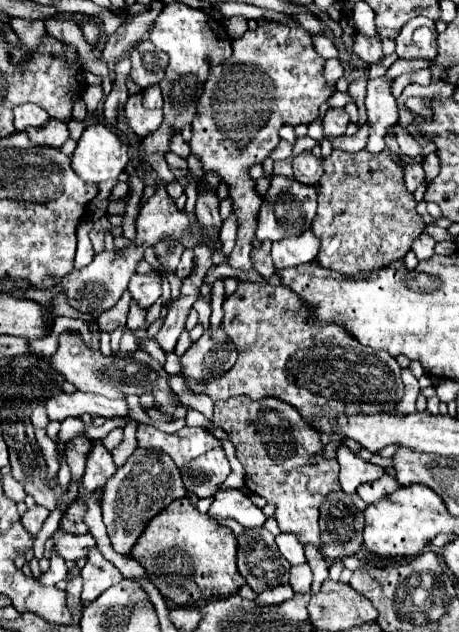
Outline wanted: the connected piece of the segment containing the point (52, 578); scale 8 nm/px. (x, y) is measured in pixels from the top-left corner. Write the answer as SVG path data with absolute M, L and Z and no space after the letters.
M53 550L53 554L51 554L51 568L49 568L49 572L47 571L47 574L43 574L39 580L41 580L43 584L47 584L47 586L53 586L53 584L57 584L59 580L63 580L65 574L67 574L65 560L57 554L57 550Z

